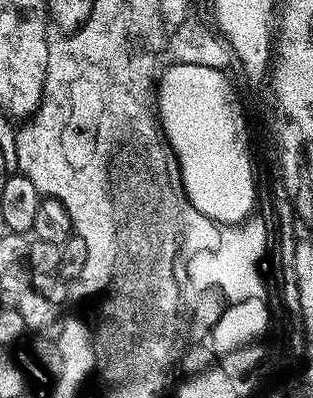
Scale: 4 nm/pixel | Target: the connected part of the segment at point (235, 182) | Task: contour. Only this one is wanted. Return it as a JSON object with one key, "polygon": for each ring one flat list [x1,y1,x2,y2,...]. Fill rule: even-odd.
{"polygon":[[177,61,162,77,161,87,165,92,161,95,159,127,165,130,169,147,181,166,179,183,183,193,217,221,235,219,244,207,248,169,225,80,204,72,202,67,187,67]]}

